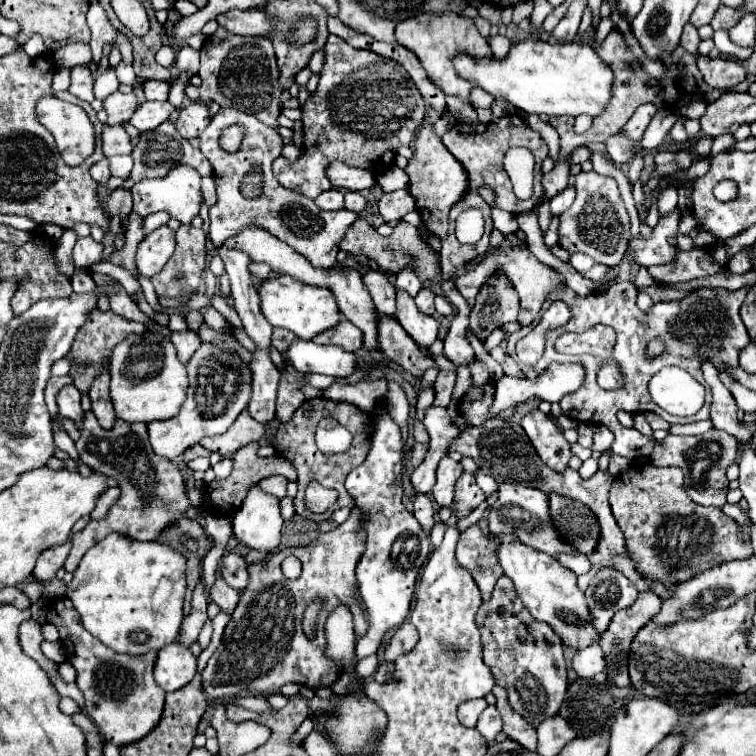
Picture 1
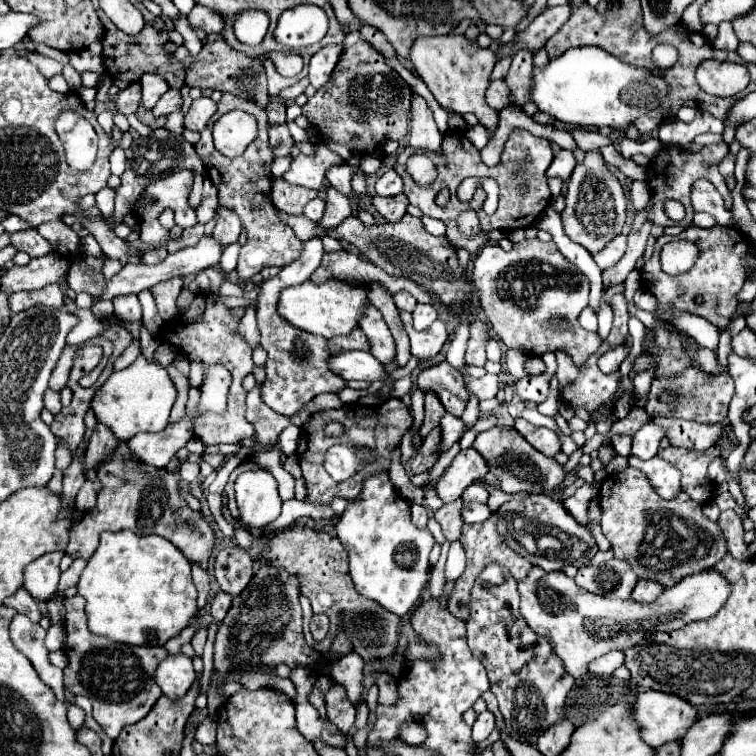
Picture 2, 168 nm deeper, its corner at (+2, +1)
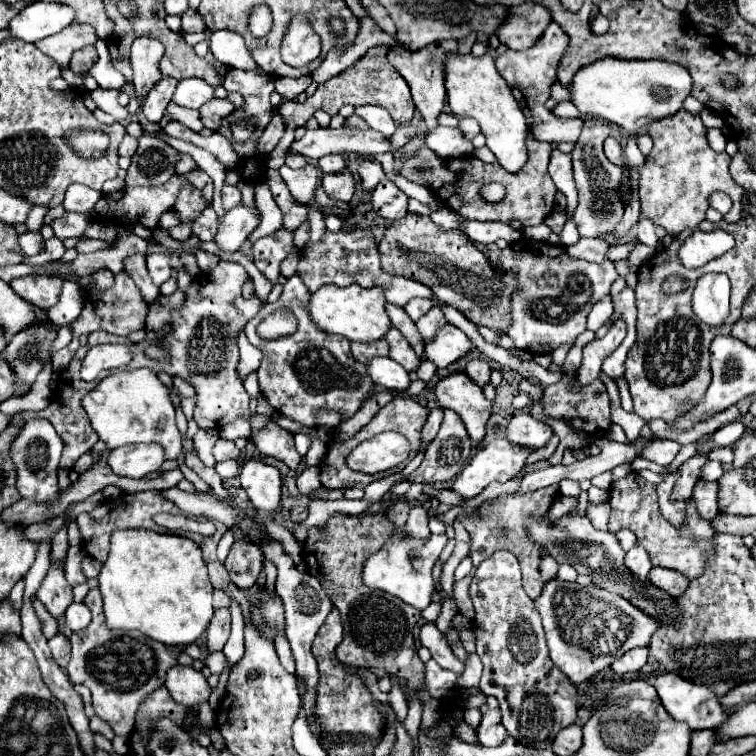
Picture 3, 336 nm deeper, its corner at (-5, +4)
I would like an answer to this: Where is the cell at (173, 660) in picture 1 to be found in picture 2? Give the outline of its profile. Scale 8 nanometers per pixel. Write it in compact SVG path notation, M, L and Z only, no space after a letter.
M177 653L177 655L167 655L167 659L159 663L155 677L157 685L169 699L179 699L187 693L197 675L191 659L185 653Z

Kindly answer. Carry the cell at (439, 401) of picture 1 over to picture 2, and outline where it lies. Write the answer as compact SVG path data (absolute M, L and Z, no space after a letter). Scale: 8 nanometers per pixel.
M429 391L427 397L425 397L425 421L423 421L423 427L419 429L421 437L427 437L427 433L437 427L437 421L439 421L439 417L443 417L443 415L445 415L445 407L441 405L437 393Z

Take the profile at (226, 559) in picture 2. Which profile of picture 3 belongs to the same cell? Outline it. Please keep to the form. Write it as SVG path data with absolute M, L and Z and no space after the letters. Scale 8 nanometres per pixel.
M236 540L230 548L230 554L224 566L230 572L232 582L242 590L248 590L258 580L262 562L264 562L264 556L256 544L246 540Z

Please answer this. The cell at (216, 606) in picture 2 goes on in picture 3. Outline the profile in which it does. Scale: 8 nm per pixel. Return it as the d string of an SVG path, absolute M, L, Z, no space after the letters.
M220 608L214 612L214 618L206 630L206 648L208 652L218 652L224 648L230 636L230 610Z

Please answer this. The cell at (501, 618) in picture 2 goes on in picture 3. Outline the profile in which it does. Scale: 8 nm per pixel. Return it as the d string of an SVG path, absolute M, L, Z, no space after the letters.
M498 550L474 572L470 598L476 608L476 654L484 664L480 692L492 694L502 712L502 724L524 746L550 748L556 734L576 722L576 688L560 674L548 656L540 614L524 594L520 564L508 550Z

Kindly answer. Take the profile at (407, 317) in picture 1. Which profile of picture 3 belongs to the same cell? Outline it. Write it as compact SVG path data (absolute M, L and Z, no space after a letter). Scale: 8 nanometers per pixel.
M446 324L442 328L442 334L436 336L436 342L426 342L424 356L428 360L436 362L438 368L448 368L458 358L470 354L472 350L476 350L476 346L472 344L472 340L462 330Z

